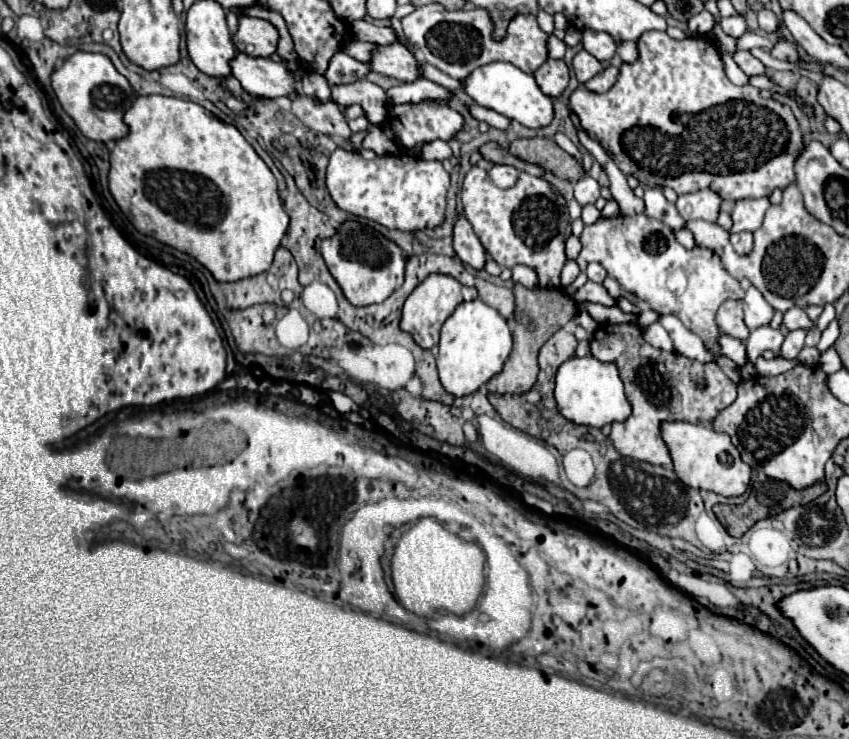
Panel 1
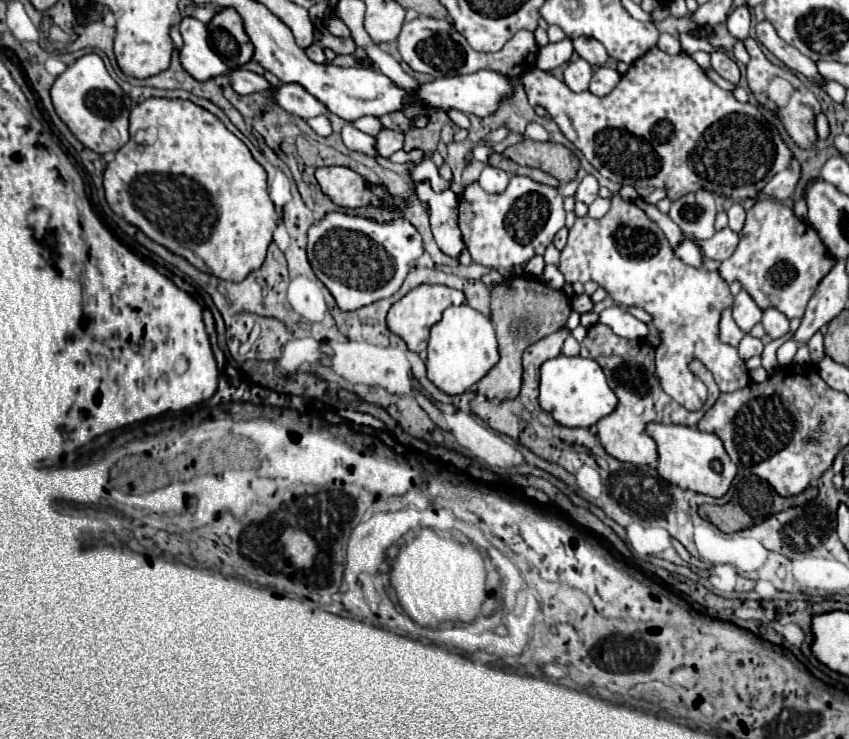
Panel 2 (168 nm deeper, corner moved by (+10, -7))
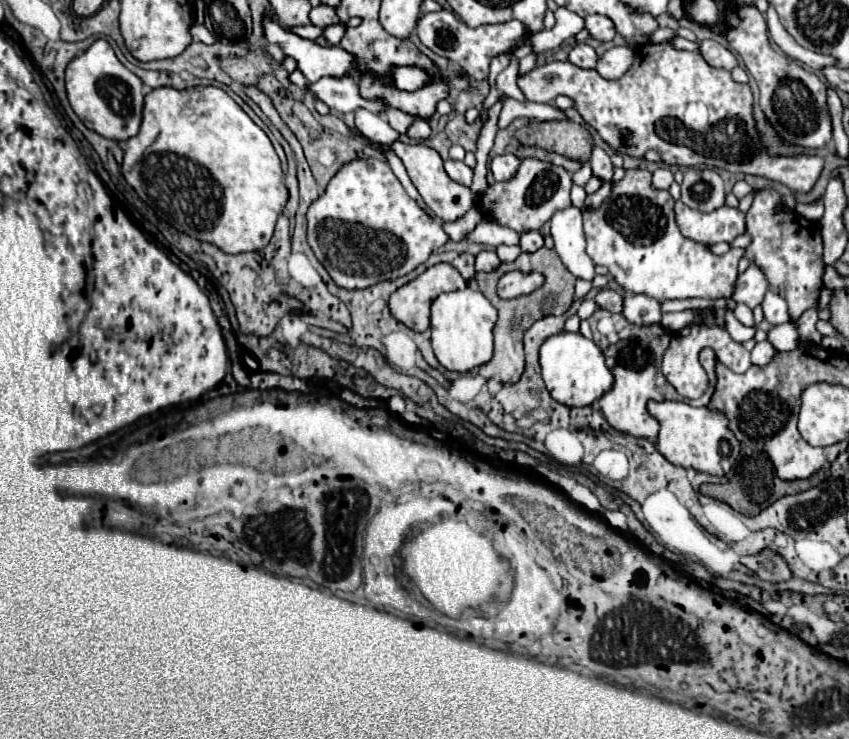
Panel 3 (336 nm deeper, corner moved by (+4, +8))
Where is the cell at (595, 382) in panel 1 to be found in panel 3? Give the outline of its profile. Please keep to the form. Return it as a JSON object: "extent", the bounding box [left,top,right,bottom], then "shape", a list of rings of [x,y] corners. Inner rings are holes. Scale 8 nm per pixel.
{"extent":[540,332,614,408],"shape":[[[562,332],[544,340],[540,348],[542,380],[550,396],[570,408],[584,408],[602,398],[614,384],[614,376],[604,362],[602,350],[582,334]]]}

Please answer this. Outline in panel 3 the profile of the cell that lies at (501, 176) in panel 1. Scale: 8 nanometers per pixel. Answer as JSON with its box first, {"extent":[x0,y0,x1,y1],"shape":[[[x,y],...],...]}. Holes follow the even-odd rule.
{"extent":[490,154,520,180],"shape":[[[500,154],[494,156],[490,162],[490,170],[494,174],[494,180],[510,180],[514,176],[514,172],[520,166],[520,158],[516,158],[514,154]]]}

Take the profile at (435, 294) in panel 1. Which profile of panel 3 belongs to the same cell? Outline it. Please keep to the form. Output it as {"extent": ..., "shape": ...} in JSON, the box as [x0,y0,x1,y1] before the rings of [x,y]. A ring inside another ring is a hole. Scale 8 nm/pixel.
{"extent":[388,264,468,332],"shape":[[[436,264],[436,266],[428,268],[426,272],[422,272],[422,274],[420,274],[418,278],[414,278],[412,282],[404,284],[402,288],[398,288],[398,290],[390,296],[388,306],[390,306],[392,316],[394,316],[398,322],[406,324],[406,326],[408,326],[410,330],[414,330],[414,332],[424,332],[424,330],[430,328],[430,306],[432,306],[432,302],[434,302],[440,294],[444,294],[444,292],[463,290],[467,285],[468,282],[462,278],[460,272],[458,272],[454,266],[450,266],[450,264]]]}

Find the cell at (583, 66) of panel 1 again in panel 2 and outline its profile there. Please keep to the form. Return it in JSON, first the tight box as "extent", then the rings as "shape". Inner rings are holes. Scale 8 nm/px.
{"extent":[564,59,592,91],"shape":[[[584,59],[570,61],[568,67],[564,69],[564,83],[572,91],[586,91],[592,79],[592,67]]]}

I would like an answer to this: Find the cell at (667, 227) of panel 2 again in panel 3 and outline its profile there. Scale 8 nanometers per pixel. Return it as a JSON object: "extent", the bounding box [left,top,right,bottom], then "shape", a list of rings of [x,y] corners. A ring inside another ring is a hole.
{"extent":[674,202,744,244],"shape":[[[676,202],[674,214],[680,232],[700,244],[732,242],[738,234],[744,232],[744,212],[738,208],[722,206],[710,214],[702,214],[686,208],[682,202]]]}

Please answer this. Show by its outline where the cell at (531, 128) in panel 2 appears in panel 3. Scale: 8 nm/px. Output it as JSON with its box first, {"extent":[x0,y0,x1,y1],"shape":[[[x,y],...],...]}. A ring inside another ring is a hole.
{"extent":[496,54,526,102],"shape":[[[510,54],[510,64],[498,74],[496,86],[498,86],[498,90],[504,92],[506,96],[510,96],[510,98],[514,98],[514,100],[518,100],[518,102],[526,102],[522,90],[520,90],[518,84],[516,84],[516,78],[518,78],[518,58],[516,58],[516,54]]]}

